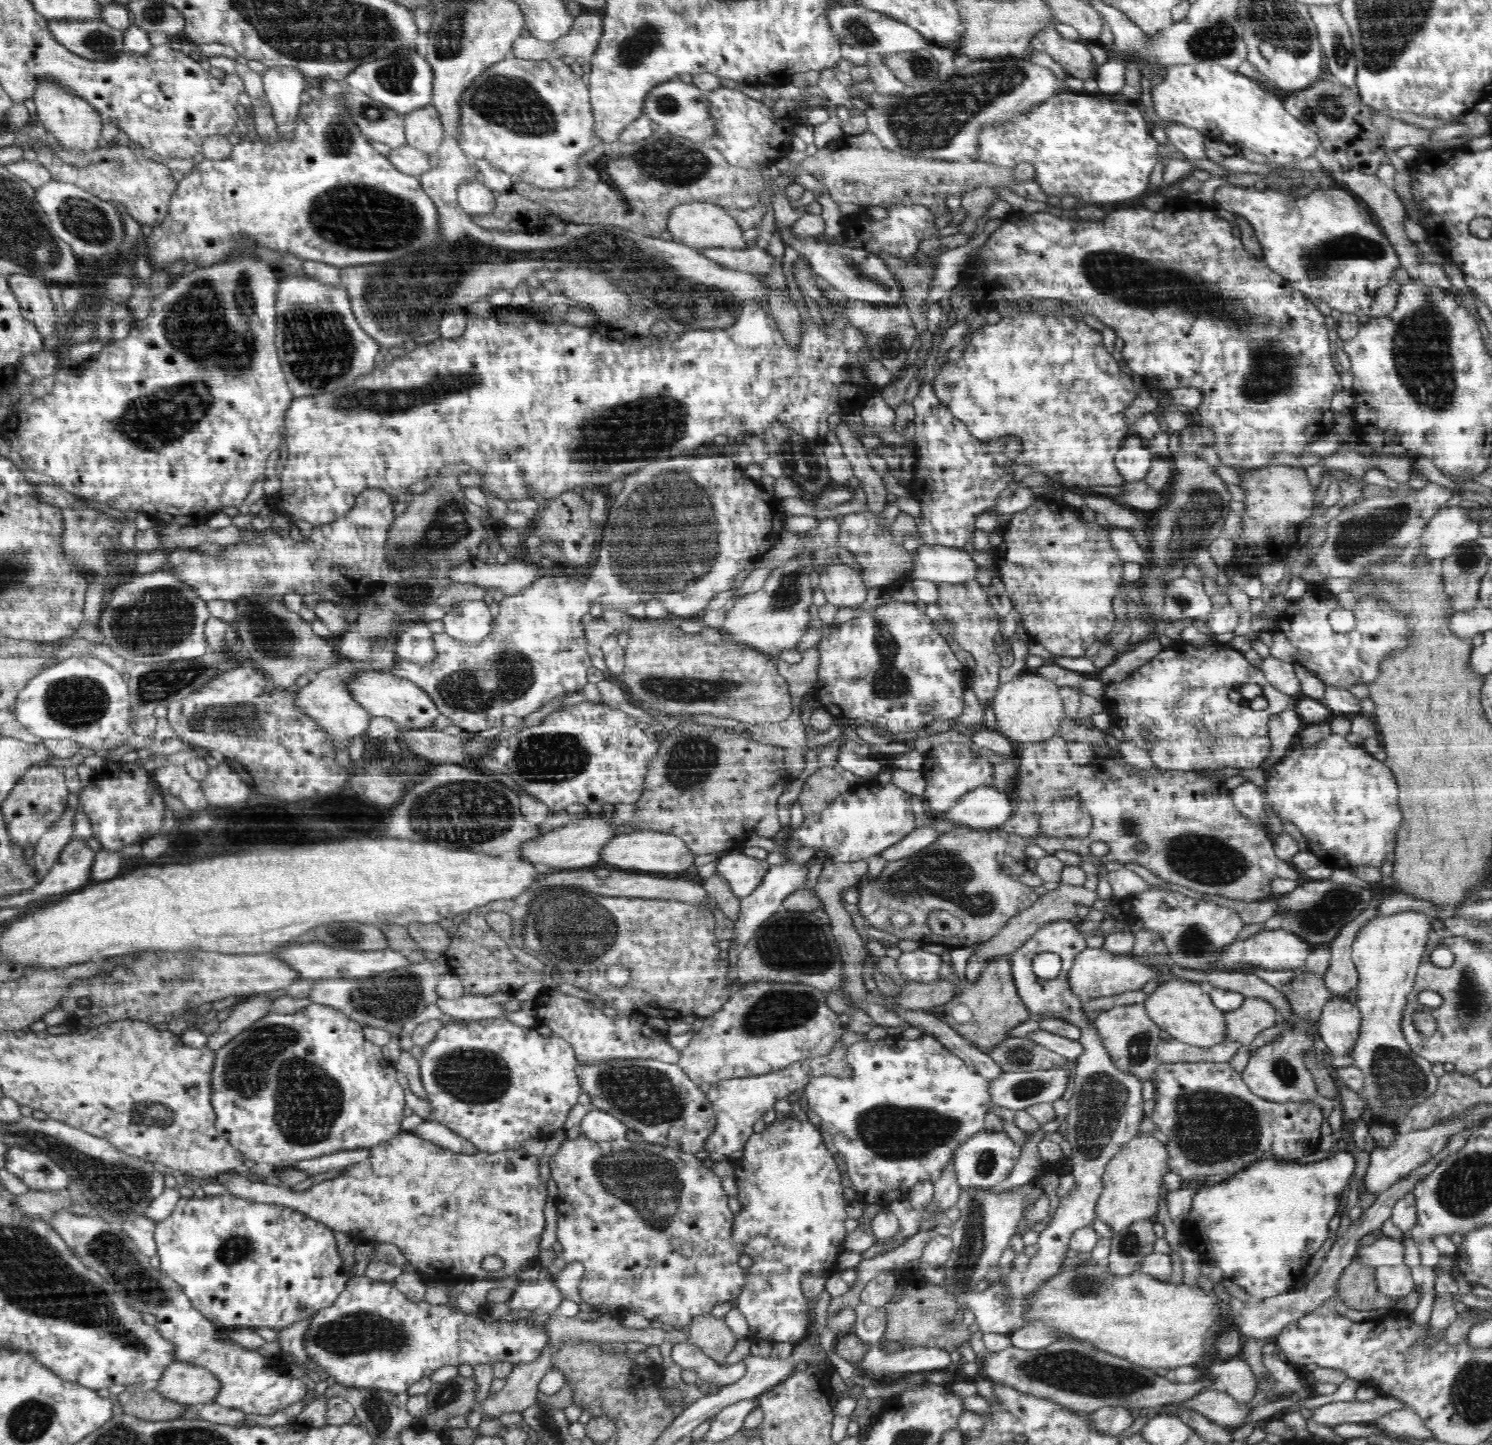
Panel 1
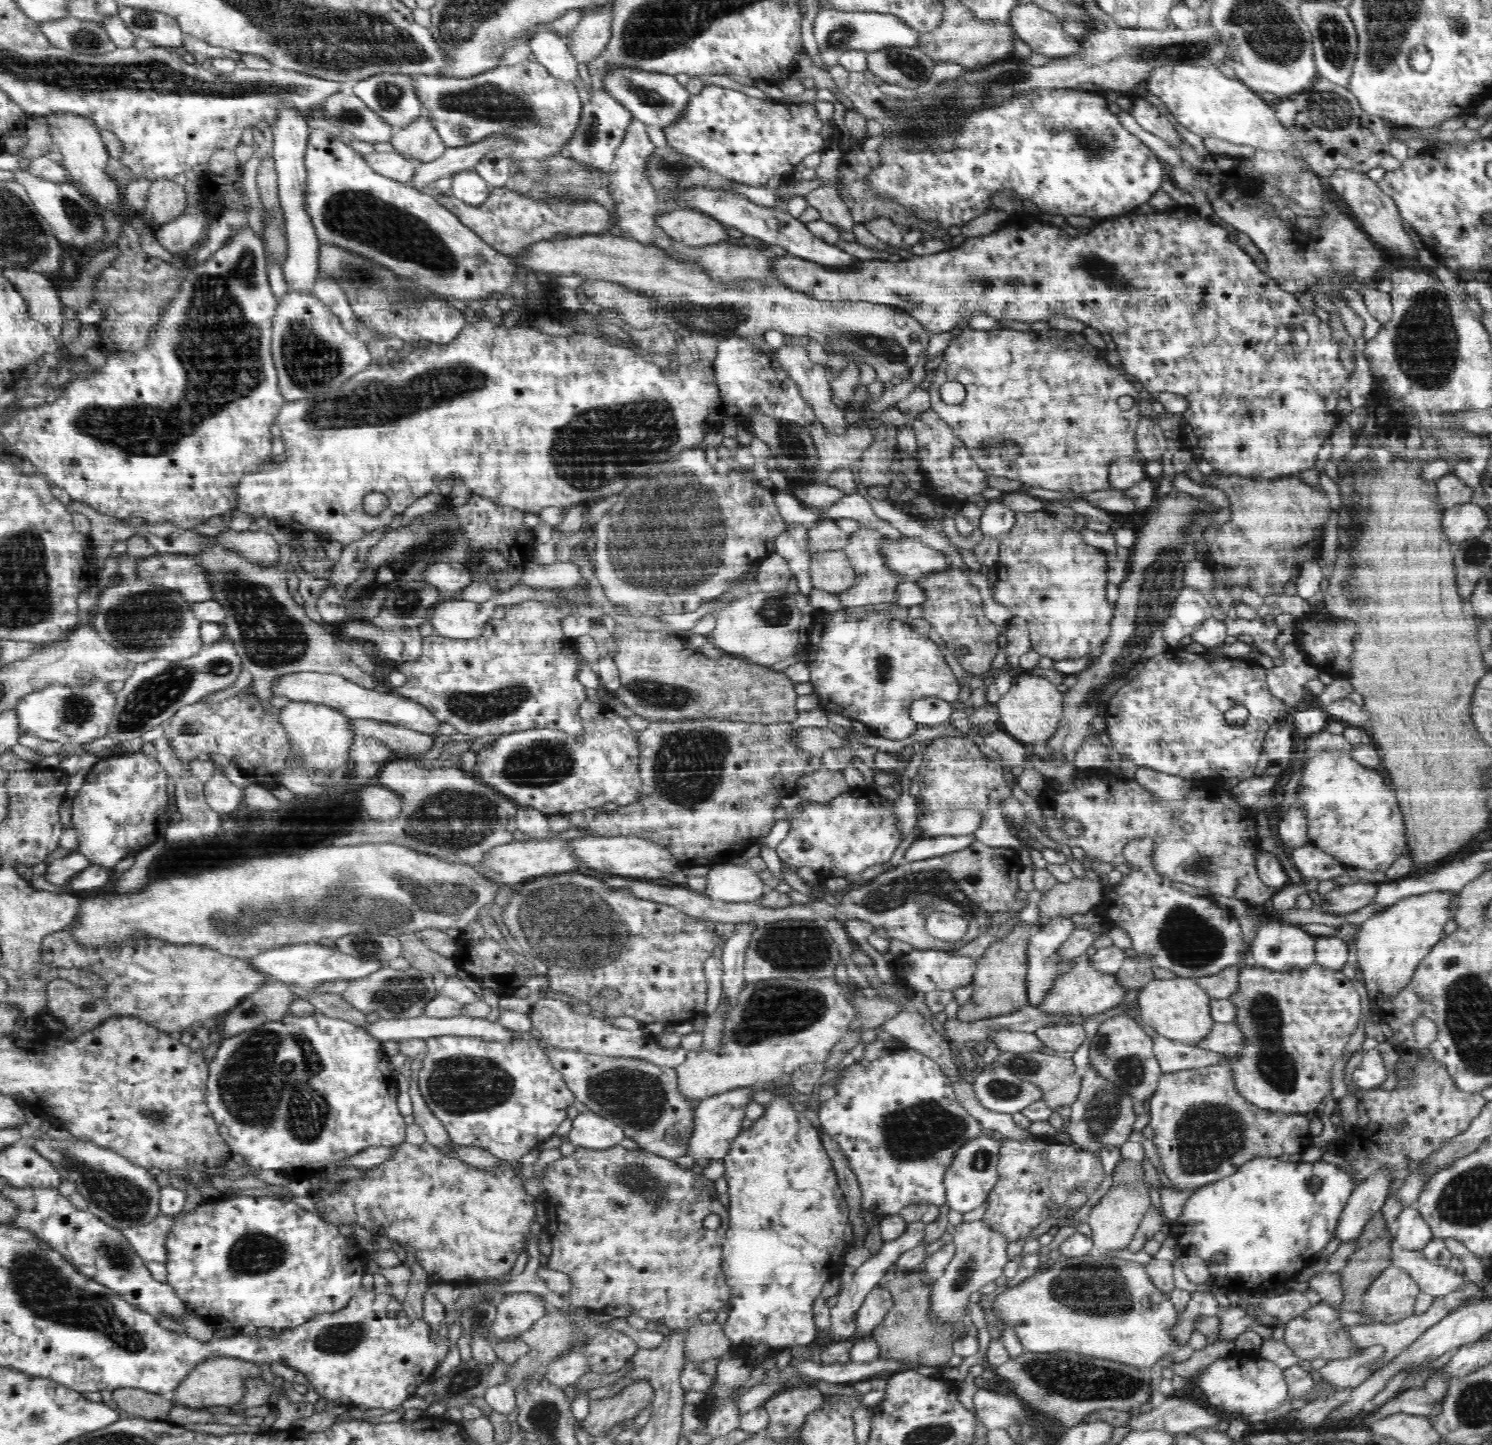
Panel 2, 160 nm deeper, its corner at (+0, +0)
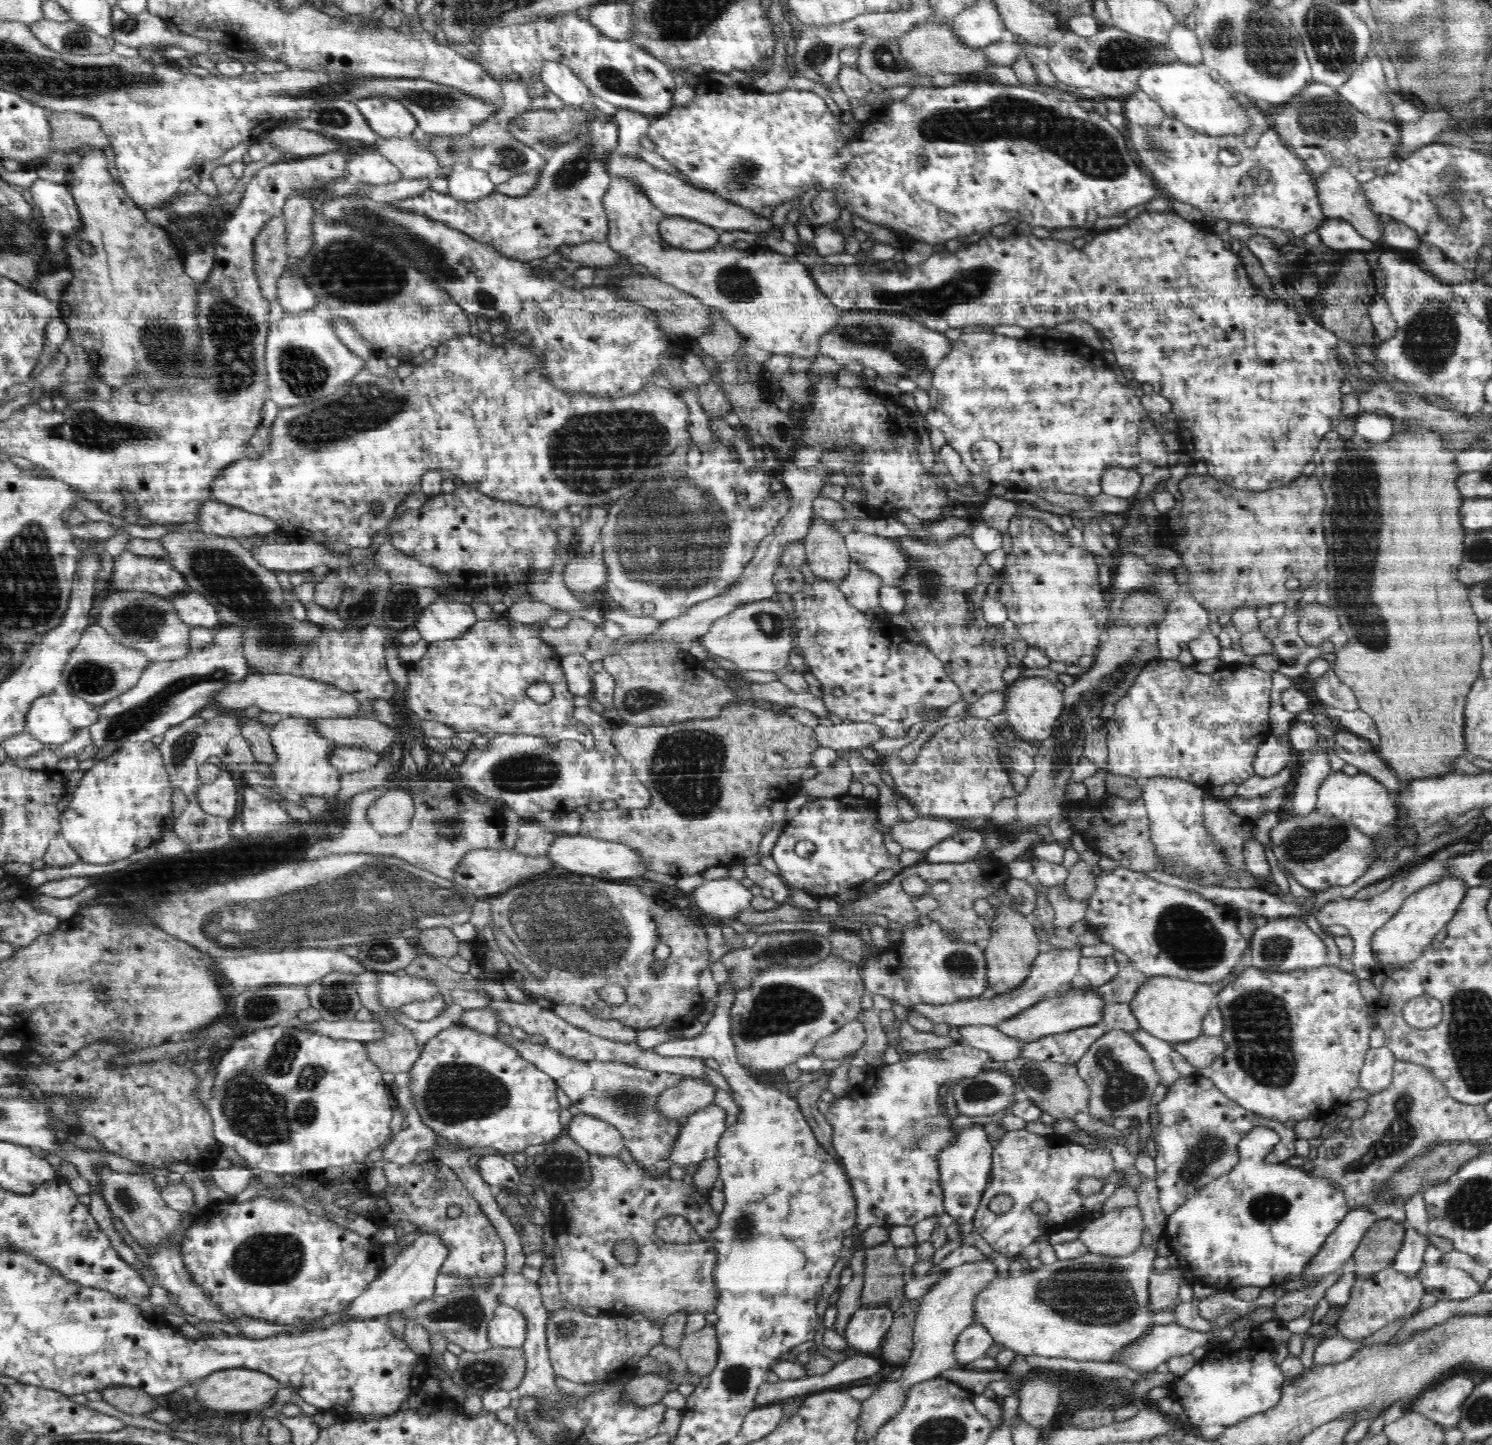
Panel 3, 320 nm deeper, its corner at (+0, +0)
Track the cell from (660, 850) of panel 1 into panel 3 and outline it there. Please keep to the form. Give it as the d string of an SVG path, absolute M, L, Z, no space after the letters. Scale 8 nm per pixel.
M578 832L575 835L559 834L552 841L545 856L552 861L554 867L572 870L572 872L578 872L578 874L590 874L590 876L604 878L604 880L616 880L616 878L641 876L646 872L646 866L640 864L640 856L636 856L636 854L635 850L628 848L625 844L598 840L591 836L581 835Z

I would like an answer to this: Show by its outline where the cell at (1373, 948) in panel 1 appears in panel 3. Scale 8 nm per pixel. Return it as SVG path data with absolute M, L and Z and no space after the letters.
M1444 875L1413 892L1400 910L1372 938L1372 951L1379 964L1403 965L1417 959L1432 944L1434 936L1446 926L1458 910L1469 886L1456 875Z

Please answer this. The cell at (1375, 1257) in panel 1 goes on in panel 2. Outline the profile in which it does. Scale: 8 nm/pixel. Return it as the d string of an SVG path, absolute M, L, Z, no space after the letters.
M1393 1242L1391 1265L1406 1271L1420 1287L1420 1291L1430 1296L1446 1296L1464 1286L1465 1275L1459 1274L1448 1267L1431 1264L1423 1251L1402 1250L1399 1244Z

